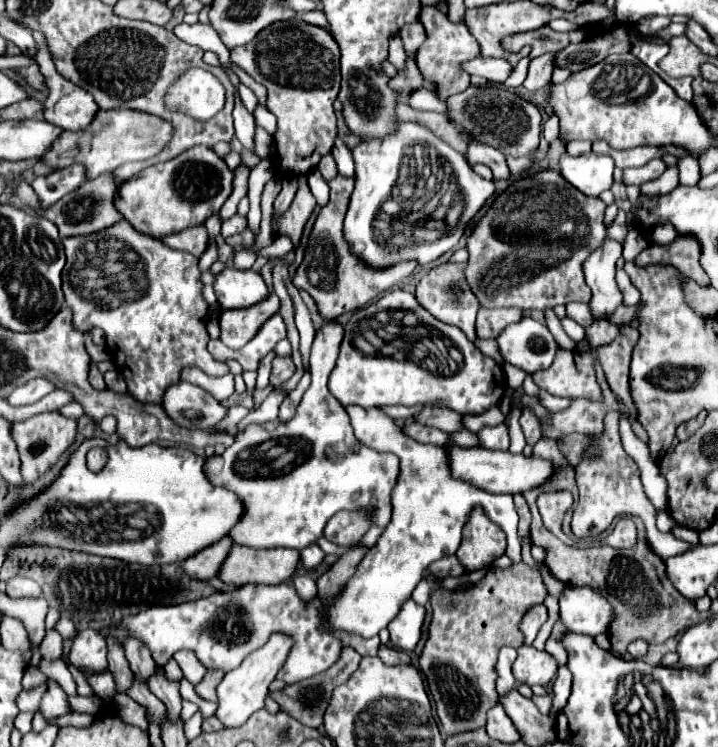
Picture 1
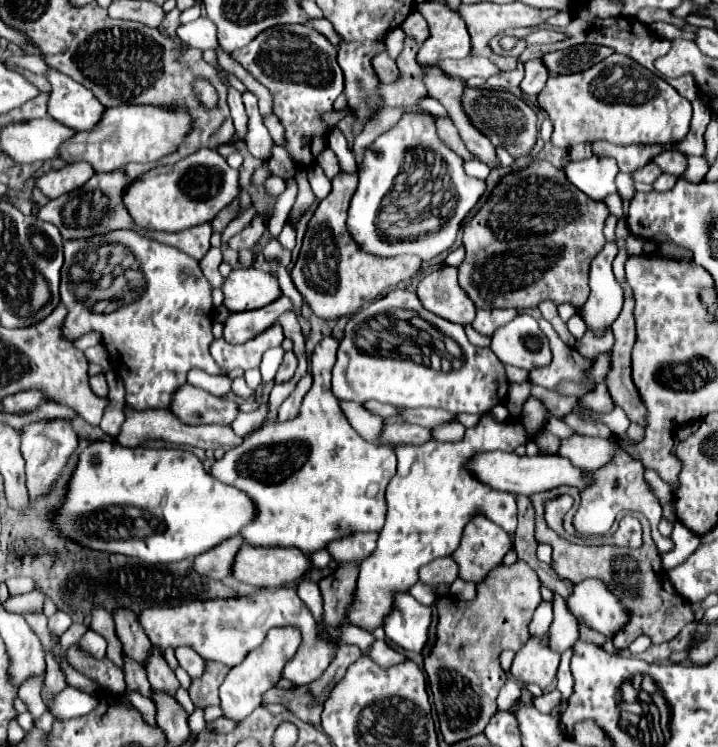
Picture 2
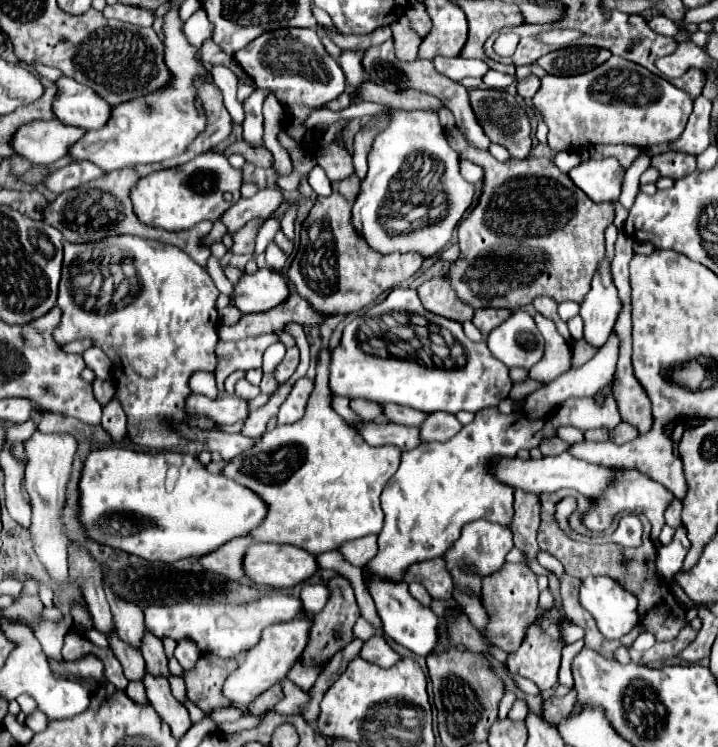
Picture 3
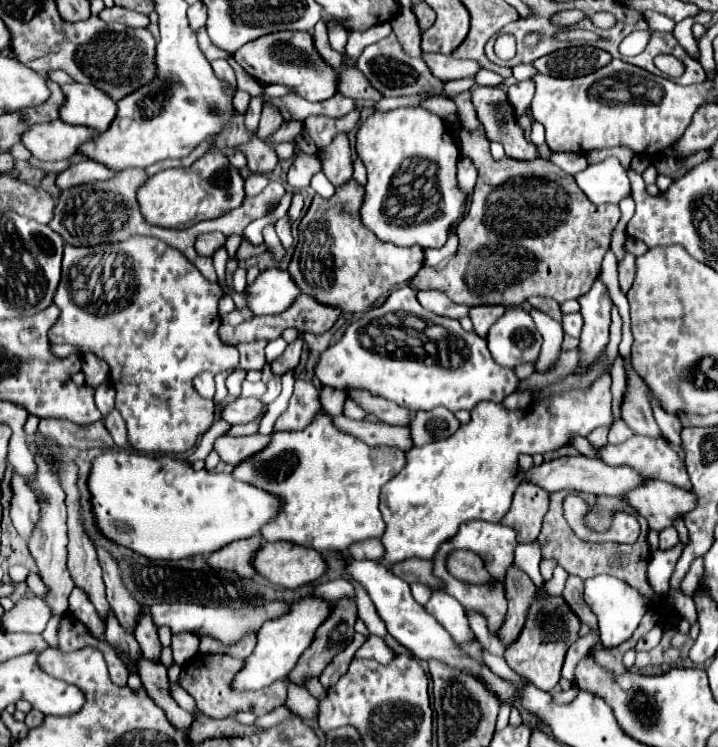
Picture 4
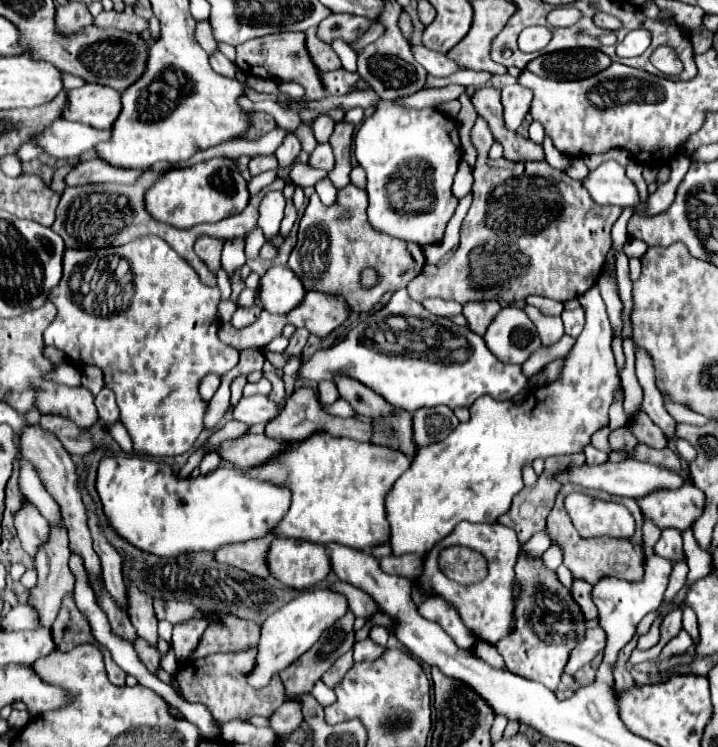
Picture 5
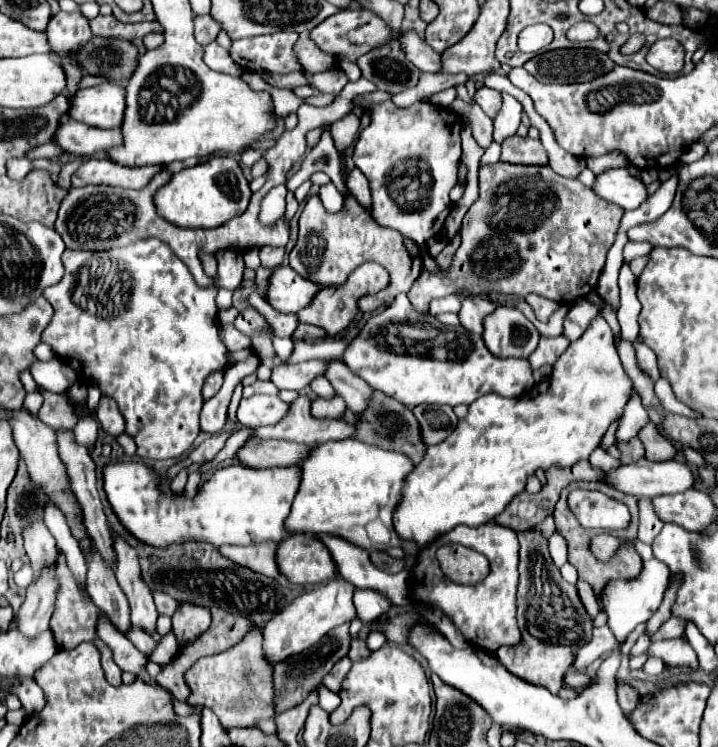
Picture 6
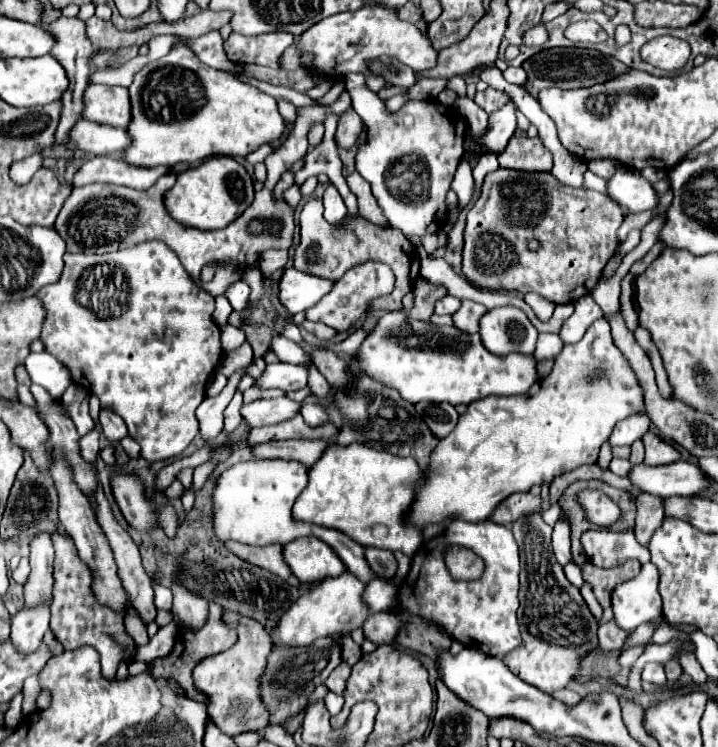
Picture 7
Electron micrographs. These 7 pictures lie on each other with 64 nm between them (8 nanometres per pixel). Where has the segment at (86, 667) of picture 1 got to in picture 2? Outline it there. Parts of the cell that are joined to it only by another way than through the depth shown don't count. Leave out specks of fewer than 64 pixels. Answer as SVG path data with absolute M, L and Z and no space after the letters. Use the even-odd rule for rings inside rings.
M88 630L81 637L78 646L81 650L94 654L96 658L104 658L104 654L106 654L106 640L98 632L94 632L94 630Z

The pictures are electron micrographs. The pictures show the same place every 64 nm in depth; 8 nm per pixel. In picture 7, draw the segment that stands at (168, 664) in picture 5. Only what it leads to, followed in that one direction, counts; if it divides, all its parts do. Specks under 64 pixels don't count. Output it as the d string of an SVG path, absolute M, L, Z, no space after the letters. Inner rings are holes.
M174 622L160 626L160 630L148 640L148 644L136 648L134 658L142 660L142 662L150 662L150 660L156 660L156 658L170 654L174 640L176 640L176 634L178 634L178 626Z

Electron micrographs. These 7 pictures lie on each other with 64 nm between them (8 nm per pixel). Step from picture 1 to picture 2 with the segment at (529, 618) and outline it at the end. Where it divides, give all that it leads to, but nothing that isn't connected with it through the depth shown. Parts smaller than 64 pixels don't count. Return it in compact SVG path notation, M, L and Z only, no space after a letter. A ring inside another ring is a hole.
M542 600L540 606L538 606L536 612L534 612L532 622L530 622L530 634L534 636L534 634L544 634L544 632L548 632L550 624L552 624L552 604L546 602L546 600Z

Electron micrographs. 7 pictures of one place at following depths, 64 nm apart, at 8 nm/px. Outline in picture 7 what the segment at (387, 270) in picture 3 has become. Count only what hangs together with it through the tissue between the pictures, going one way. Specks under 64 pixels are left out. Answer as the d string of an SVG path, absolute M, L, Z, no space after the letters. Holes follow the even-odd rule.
M312 198L304 204L304 210L300 212L300 246L296 248L296 254L294 254L294 268L300 272L308 272L312 276L338 280L348 268L356 264L362 264L368 260L386 262L396 276L396 288L390 296L374 300L370 308L372 310L400 310L402 298L404 294L412 290L412 284L418 278L418 268L420 268L420 260L416 252L406 248L408 240L404 238L404 234L396 228L376 226L364 218L354 220L350 216L346 218L346 224L342 228L336 228L324 220L322 212L324 212L322 200Z

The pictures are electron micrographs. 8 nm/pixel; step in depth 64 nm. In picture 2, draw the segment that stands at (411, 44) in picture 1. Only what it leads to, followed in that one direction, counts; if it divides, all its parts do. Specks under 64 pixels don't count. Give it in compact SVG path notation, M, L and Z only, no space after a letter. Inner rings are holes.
M414 6L414 10L410 12L410 16L406 18L406 22L402 24L402 30L408 34L408 36L412 36L412 38L416 38L418 42L424 42L426 38L428 38L428 22L424 20L424 16L420 14L420 10L418 10L418 6Z

